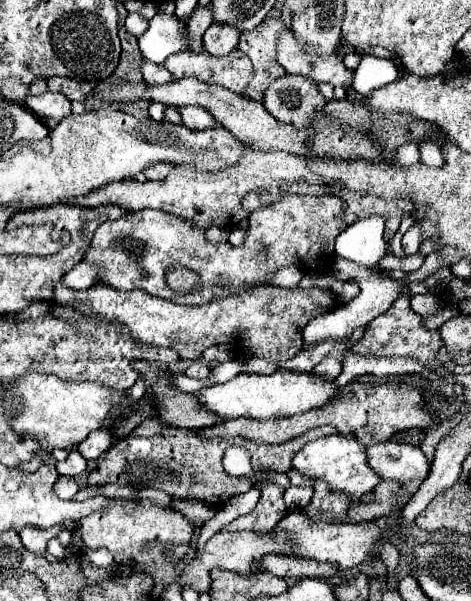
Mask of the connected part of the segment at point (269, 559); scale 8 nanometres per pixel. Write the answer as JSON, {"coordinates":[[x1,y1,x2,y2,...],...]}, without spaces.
{"coordinates":[[264,555,260,559,262,571,268,571,276,577,282,579,306,579,306,577,318,577,318,579,328,579,338,573,336,565,330,563,316,563,316,561,306,561,306,559,296,559,288,555]]}

